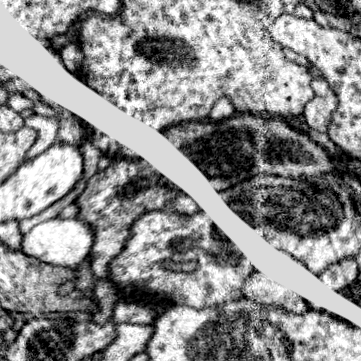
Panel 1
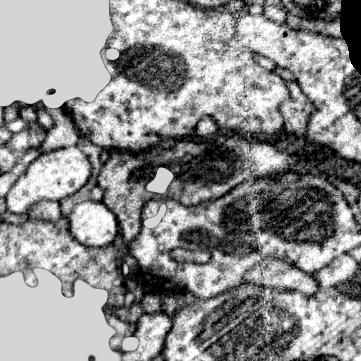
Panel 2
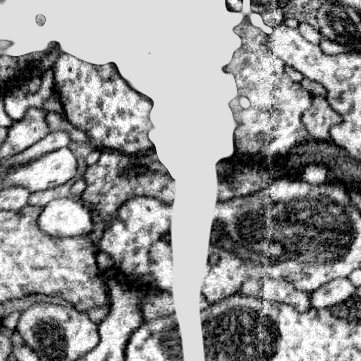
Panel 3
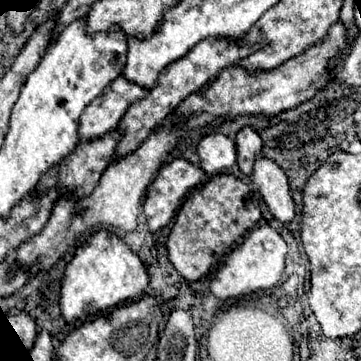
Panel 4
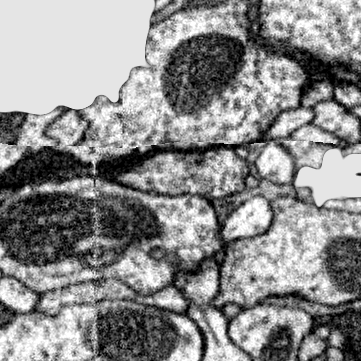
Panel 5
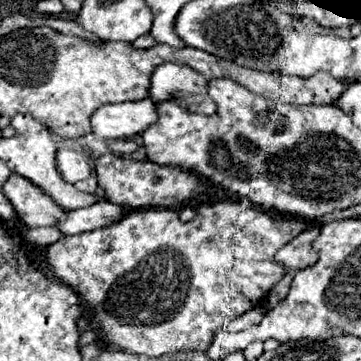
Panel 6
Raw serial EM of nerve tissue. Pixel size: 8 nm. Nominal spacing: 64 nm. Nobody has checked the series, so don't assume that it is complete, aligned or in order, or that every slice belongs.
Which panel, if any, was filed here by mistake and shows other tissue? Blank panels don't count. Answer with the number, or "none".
4

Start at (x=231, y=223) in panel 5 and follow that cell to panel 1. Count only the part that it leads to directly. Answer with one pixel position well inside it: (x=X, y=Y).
(x=58, y=243)

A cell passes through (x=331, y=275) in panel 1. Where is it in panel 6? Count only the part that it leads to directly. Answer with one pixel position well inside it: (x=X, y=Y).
(x=360, y=101)

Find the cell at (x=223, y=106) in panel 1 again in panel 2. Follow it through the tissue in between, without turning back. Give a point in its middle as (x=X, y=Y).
(x=207, y=129)

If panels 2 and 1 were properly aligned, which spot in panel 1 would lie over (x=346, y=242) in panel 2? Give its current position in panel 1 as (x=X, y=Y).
(x=354, y=248)

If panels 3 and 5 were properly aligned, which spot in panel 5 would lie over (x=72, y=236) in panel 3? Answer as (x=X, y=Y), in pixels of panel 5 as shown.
(x=247, y=233)

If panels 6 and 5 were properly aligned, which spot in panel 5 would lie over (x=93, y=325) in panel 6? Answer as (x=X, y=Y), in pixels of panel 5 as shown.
(x=242, y=24)

